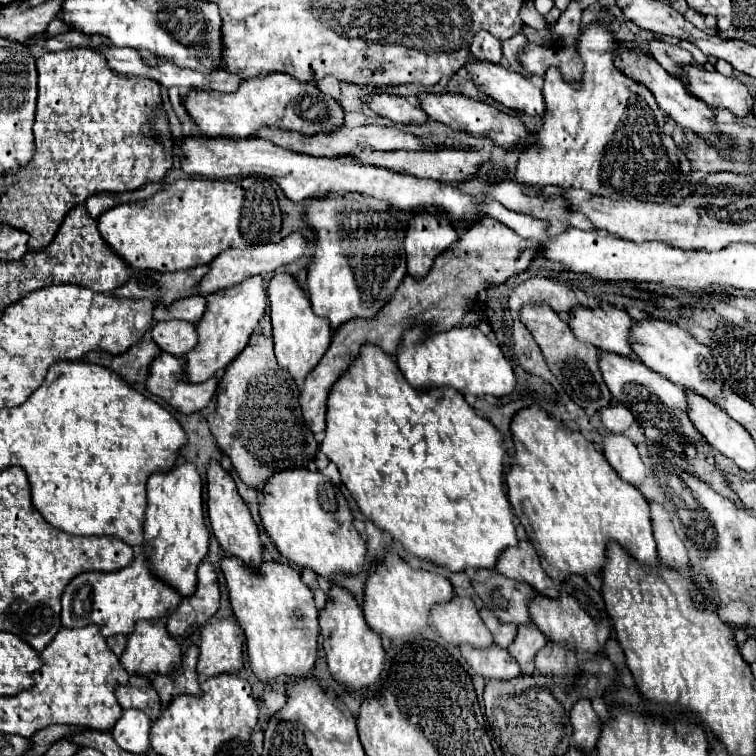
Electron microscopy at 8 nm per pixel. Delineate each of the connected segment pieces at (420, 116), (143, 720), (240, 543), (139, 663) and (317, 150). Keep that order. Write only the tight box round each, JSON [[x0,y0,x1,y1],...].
[[362,93,428,125],[112,709,150,753],[206,461,262,569],[122,619,182,675],[254,125,430,157]]

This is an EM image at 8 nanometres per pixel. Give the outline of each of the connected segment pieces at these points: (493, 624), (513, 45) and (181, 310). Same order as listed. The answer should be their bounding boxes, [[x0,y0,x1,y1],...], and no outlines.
[[480,607,516,647],[502,33,528,73],[166,295,204,323]]

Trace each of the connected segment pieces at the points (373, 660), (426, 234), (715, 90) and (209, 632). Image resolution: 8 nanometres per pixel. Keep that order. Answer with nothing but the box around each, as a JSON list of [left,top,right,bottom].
[[320,585,384,689],[406,211,458,277],[682,63,754,117],[198,621,244,679]]

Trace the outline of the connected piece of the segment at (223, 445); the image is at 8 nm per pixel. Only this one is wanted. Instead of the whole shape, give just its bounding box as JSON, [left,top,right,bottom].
[208,331,318,487]

